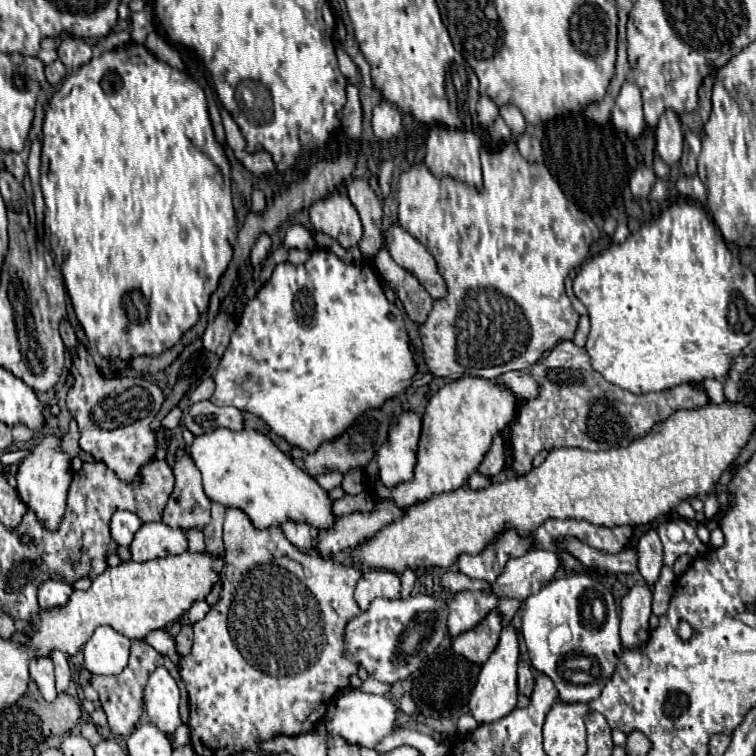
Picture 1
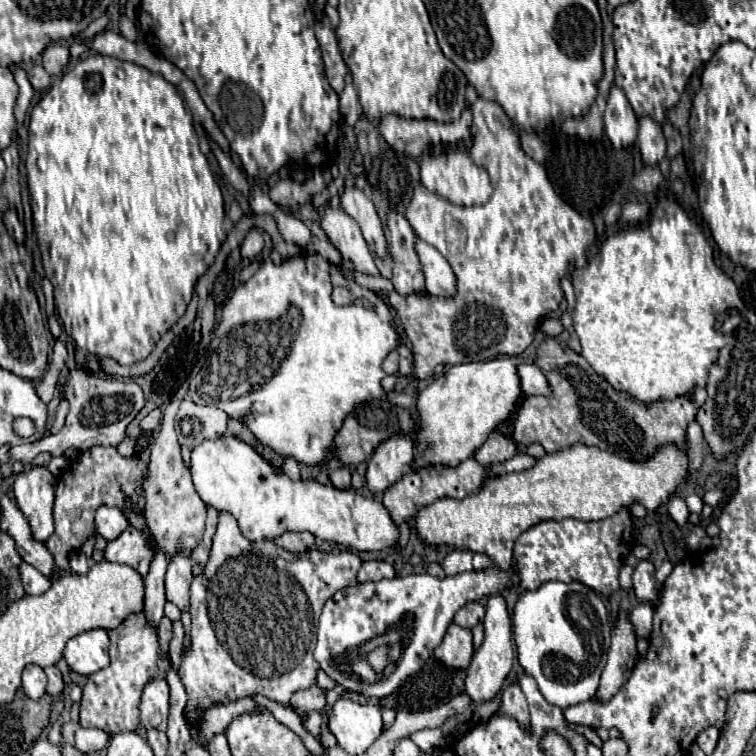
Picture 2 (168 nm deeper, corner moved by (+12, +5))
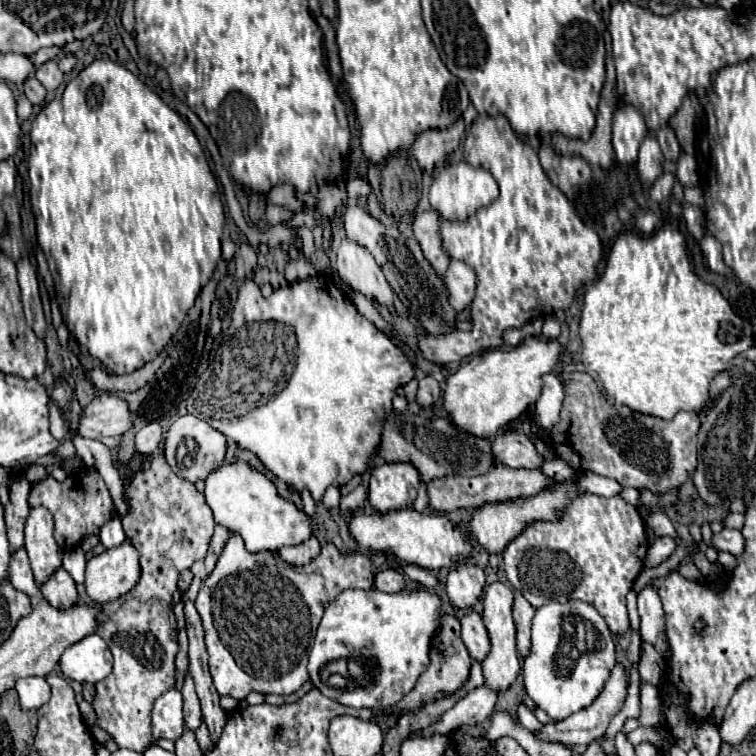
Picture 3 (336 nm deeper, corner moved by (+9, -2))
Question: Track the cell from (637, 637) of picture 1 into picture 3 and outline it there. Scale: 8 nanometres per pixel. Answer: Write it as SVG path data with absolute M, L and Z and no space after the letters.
M615 663L615 667L613 667L613 671L611 671L611 675L609 675L609 679L607 679L601 695L587 709L581 709L575 715L569 715L567 719L557 721L555 725L547 723L543 727L543 731L537 733L537 737L545 739L545 741L551 741L551 743L593 743L593 741L597 741L605 733L609 721L619 713L619 709L625 703L625 697L627 697L625 667L621 663Z

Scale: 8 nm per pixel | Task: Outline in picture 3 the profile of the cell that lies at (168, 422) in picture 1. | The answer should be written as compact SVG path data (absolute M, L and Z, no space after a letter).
M153 421L153 423L145 425L145 427L137 433L137 437L135 437L137 451L149 455L149 453L153 453L153 451L159 447L159 441L161 441L161 439L163 439L163 429L161 429L161 425L159 425L157 421Z

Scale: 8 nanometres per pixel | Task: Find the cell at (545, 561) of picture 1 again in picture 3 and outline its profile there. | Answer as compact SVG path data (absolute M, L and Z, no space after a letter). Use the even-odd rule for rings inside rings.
M347 589L329 603L325 615L315 633L313 649L309 653L309 673L311 681L323 695L339 699L349 707L369 707L387 709L397 705L417 683L419 675L429 667L431 643L441 629L443 601L437 593L429 589L403 589L399 593L383 593L377 589L357 591ZM335 659L373 659L379 665L377 677L371 687L361 687L357 691L339 691L321 681L321 667Z

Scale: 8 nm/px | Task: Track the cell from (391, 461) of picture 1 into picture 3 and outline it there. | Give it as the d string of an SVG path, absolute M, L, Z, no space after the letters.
M383 463L373 469L369 481L369 503L375 511L403 509L417 497L419 471L411 463Z

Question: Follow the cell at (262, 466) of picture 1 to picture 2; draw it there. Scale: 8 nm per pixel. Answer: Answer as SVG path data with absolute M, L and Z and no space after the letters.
M222 436L218 440L204 440L200 446L192 450L192 480L196 486L196 492L200 498L216 508L218 512L230 512L238 524L242 534L256 542L256 540L276 540L280 532L312 532L316 538L328 540L328 542L338 542L354 550L384 550L394 544L398 544L400 530L398 524L388 516L388 510L384 508L380 498L370 498L360 494L358 490L338 490L334 486L324 486L318 482L308 482L308 480L290 480L284 476L282 470L274 470L266 460L258 456L258 452L248 446L246 442L234 438L234 436Z

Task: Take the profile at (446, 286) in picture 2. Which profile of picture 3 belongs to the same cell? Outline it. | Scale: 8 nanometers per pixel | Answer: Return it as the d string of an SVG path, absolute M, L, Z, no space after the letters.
M451 259L447 273L443 275L443 285L449 293L451 307L463 313L475 295L475 273L465 263Z

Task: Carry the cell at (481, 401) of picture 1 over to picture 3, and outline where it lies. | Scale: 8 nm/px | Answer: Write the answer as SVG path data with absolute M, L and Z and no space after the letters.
M543 337L525 339L511 351L497 349L477 355L447 379L447 387L443 391L443 409L449 413L451 423L461 433L491 439L501 427L515 421L531 403L535 403L535 399L539 399L543 385L541 375L551 373L559 359L559 343Z

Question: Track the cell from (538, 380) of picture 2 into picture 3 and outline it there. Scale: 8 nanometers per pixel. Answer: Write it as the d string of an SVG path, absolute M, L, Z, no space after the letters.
M555 373L543 375L543 391L535 401L535 419L543 431L549 431L559 421L559 411L563 405L563 387Z

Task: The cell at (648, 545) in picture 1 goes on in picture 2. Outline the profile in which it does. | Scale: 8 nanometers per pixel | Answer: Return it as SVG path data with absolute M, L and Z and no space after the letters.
M642 560L634 570L632 582L634 582L636 600L642 604L652 604L656 608L656 604L660 602L660 592L656 590L656 578L654 578L652 562Z

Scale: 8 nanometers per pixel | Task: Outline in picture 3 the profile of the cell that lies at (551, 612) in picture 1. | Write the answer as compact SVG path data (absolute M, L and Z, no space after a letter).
M549 601L535 611L531 653L523 661L527 695L553 719L565 719L593 703L615 665L615 641L599 611L583 601Z

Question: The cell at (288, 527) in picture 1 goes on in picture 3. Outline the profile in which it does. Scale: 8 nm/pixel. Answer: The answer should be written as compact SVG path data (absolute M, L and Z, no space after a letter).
M315 537L303 541L301 545L295 545L295 547L283 547L279 551L281 559L291 563L291 565L305 565L309 563L311 559L315 559L315 555L319 555L319 541Z

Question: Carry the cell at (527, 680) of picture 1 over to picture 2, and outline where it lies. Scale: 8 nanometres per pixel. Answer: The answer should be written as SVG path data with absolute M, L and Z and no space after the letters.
M508 686L502 696L500 696L500 706L496 710L496 714L504 714L514 718L520 728L524 728L526 732L530 732L530 718L528 718L528 702L524 692L520 690L520 686Z

